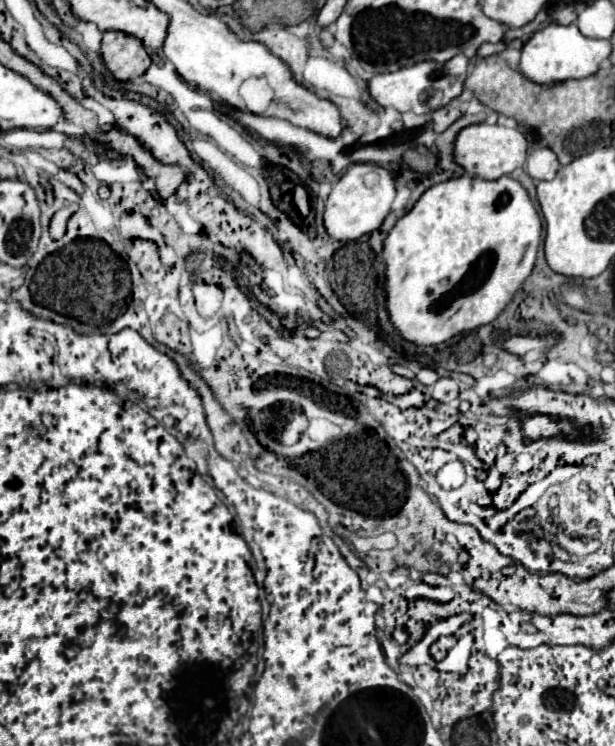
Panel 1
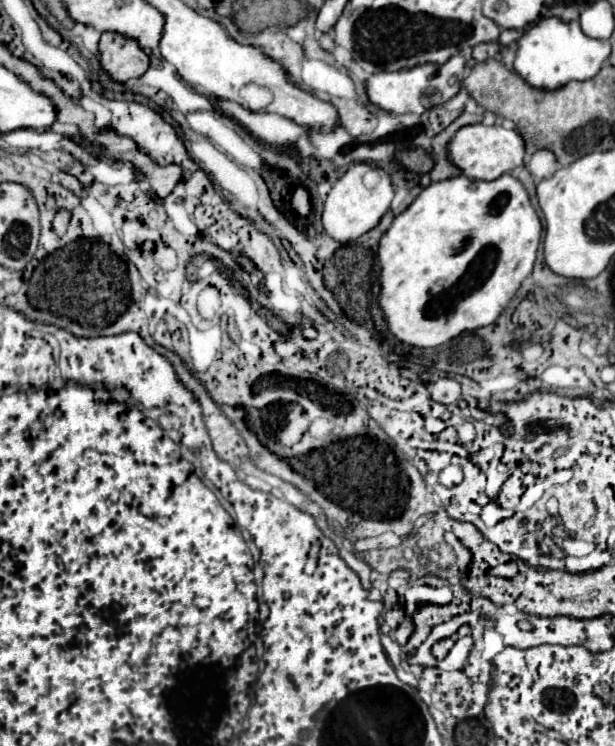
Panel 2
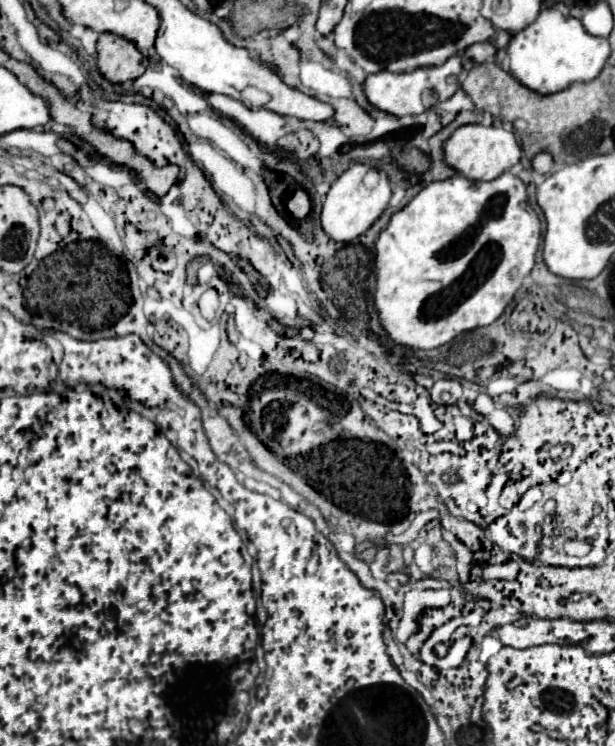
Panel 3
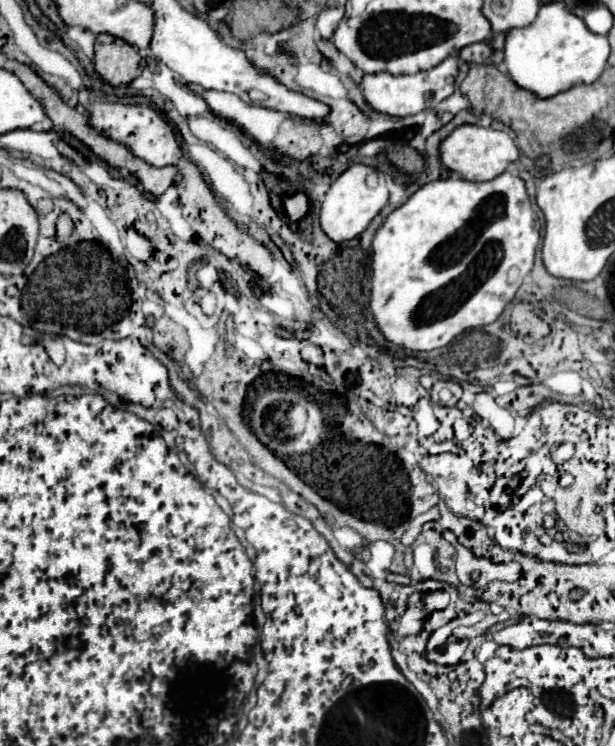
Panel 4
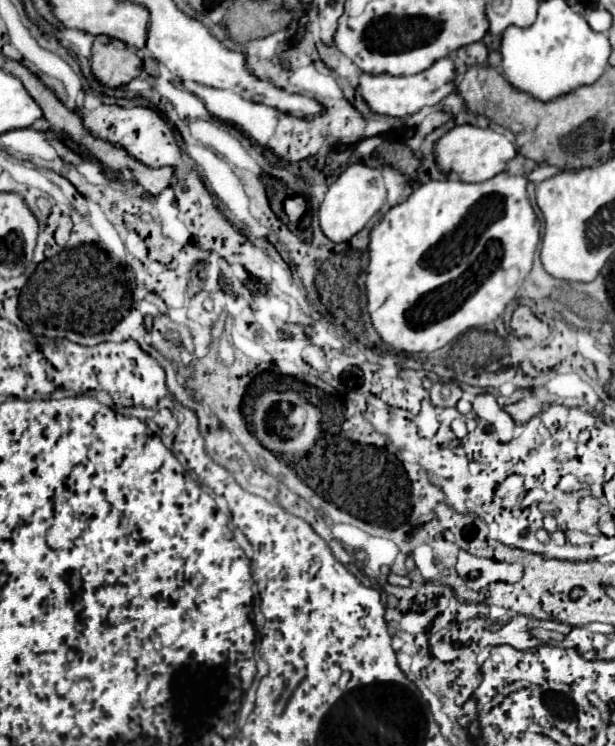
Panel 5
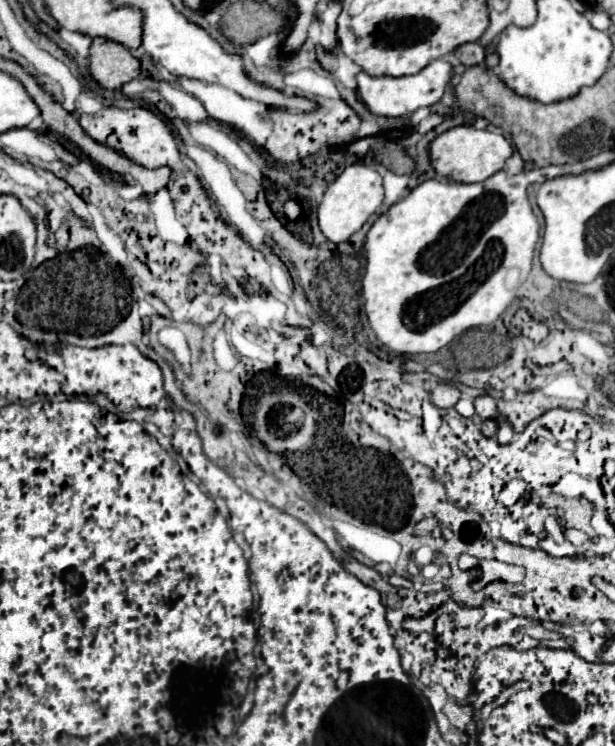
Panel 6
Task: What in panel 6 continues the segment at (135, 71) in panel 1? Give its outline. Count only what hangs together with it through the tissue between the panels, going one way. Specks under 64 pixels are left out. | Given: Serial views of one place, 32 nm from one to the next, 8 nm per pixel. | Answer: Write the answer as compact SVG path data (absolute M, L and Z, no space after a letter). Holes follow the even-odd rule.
M104 38L92 40L88 62L90 76L108 90L122 88L140 74L140 62L130 54L130 50Z

